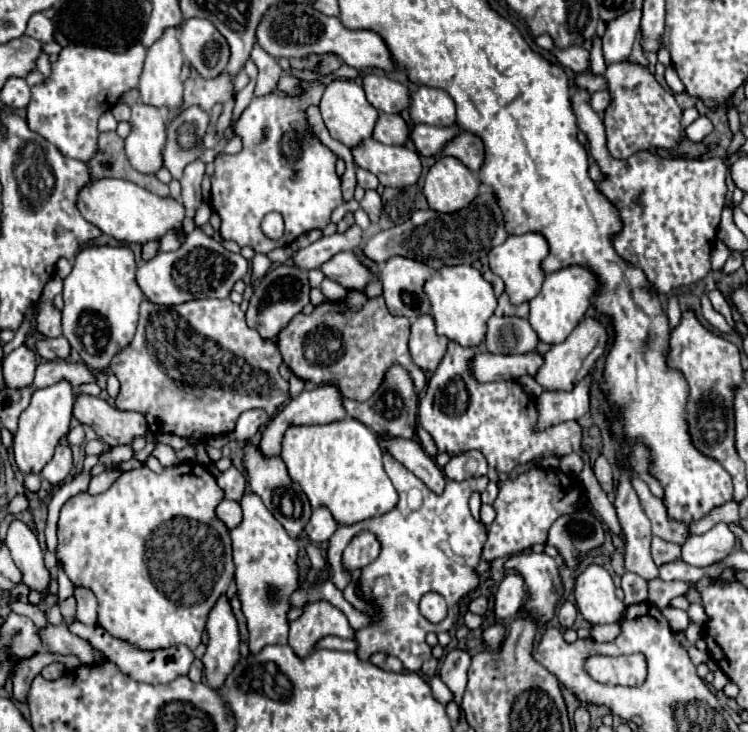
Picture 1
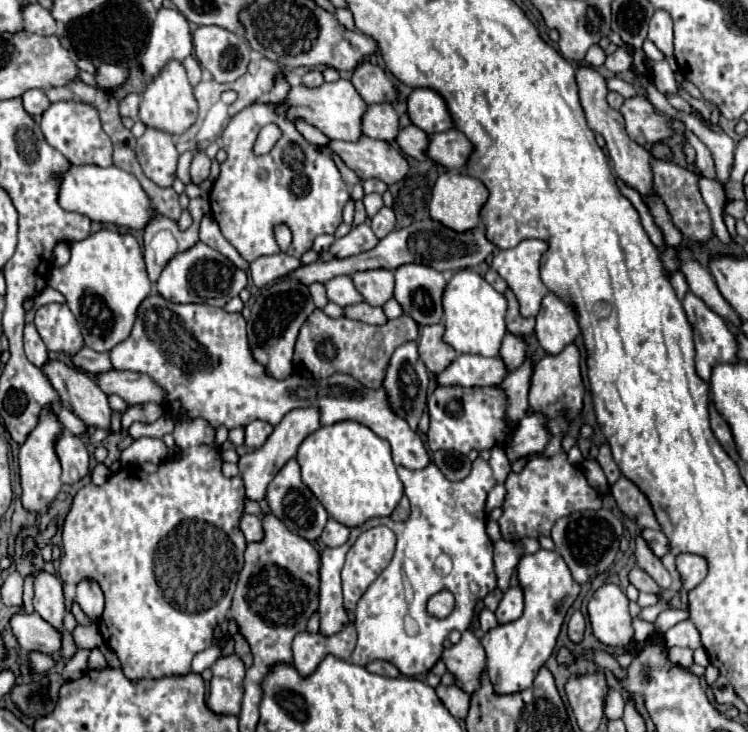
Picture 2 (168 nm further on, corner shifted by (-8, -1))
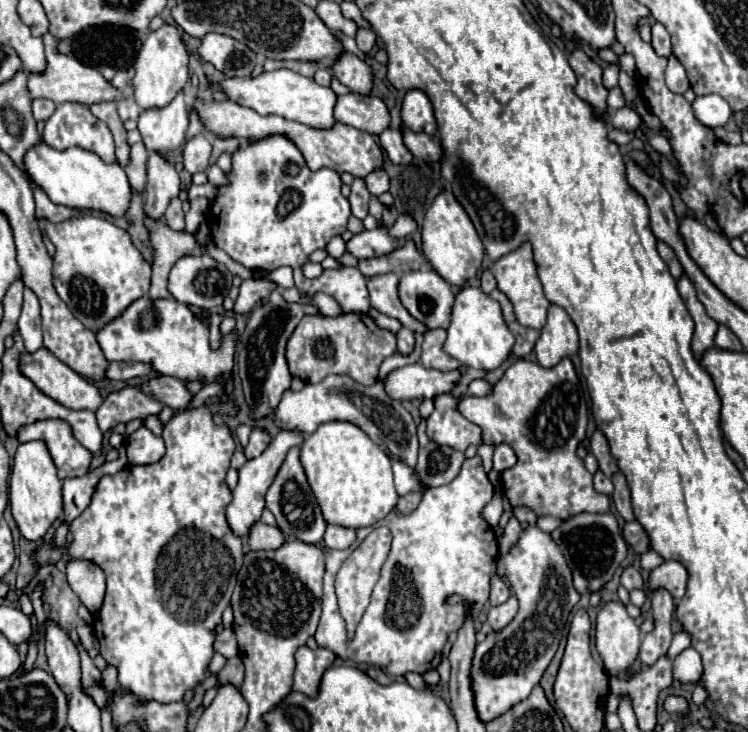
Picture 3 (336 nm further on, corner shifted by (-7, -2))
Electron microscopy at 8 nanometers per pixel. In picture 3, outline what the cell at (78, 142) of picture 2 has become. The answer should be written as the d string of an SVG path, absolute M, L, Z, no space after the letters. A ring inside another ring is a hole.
M65 102L57 106L55 114L45 122L43 140L57 150L79 146L83 150L95 152L103 162L115 162L115 144L113 144L111 130L107 128L107 124L103 124L103 120L95 118L91 112L83 112L83 106L77 102Z

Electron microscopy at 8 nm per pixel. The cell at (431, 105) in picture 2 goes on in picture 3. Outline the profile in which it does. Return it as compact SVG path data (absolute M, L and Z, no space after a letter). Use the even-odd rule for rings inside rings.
M409 90L405 94L403 106L401 106L401 118L403 118L403 124L413 132L425 132L431 136L437 132L431 102L427 94L421 90Z

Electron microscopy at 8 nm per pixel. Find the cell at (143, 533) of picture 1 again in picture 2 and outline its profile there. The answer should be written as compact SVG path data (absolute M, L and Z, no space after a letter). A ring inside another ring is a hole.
M204 419L178 421L176 429L174 429L174 439L176 439L176 445L182 447L182 451L184 451L182 459L164 461L156 473L144 473L138 467L122 467L120 471L112 473L108 477L108 481L100 487L96 487L92 483L84 485L76 493L76 497L72 501L72 507L70 507L66 519L64 519L64 525L62 525L62 557L60 557L58 575L64 583L72 583L72 585L80 583L82 579L92 579L100 585L100 589L104 591L104 597L106 597L106 611L102 613L102 617L98 621L98 627L100 627L100 633L106 639L106 643L118 655L124 675L132 681L190 673L192 657L196 653L208 649L210 645L214 645L214 627L218 623L222 623L226 619L228 611L230 611L236 581L238 581L238 575L240 575L240 569L242 569L242 563L244 563L242 553L246 549L246 539L244 539L242 531L238 529L238 521L244 513L244 483L242 483L242 479L226 479L222 475L222 471L220 471L220 465L222 465L220 451L212 447L214 429Z

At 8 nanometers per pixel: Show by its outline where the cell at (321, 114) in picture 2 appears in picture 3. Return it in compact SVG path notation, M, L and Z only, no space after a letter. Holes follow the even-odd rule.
M203 62L205 66L205 76L207 82L211 86L219 86L219 90L233 102L253 108L255 112L267 116L267 114L275 114L275 116L283 116L287 120L295 120L301 124L307 124L311 128L331 128L335 124L333 118L333 106L335 106L335 92L331 88L319 86L313 80L289 70L289 68L281 68L281 70L273 70L273 72L263 72L255 78L243 76L243 78L231 78L231 76L223 76L223 72L219 72L215 66Z

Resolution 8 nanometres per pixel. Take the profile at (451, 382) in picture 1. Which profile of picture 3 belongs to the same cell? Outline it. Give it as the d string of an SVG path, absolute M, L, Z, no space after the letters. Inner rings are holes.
M441 394L435 398L435 410L427 418L427 436L441 446L465 452L469 444L481 444L481 428L471 424L457 410L457 398Z

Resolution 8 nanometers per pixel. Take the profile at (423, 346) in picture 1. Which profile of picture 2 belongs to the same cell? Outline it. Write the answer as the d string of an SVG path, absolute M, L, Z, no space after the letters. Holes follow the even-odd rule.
M436 323L436 325L424 325L418 339L420 359L424 361L426 369L436 375L444 371L458 355L452 347L448 347L448 343L444 343L442 335L444 335L444 325Z

